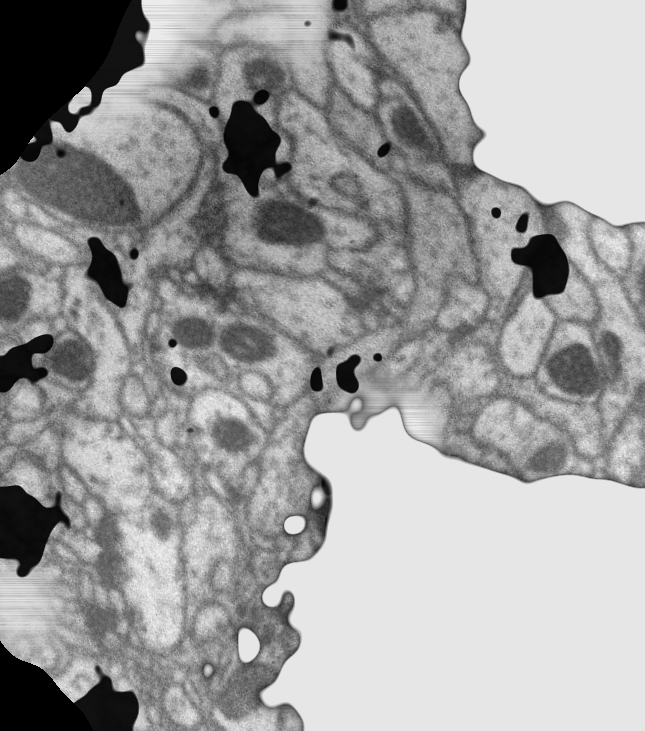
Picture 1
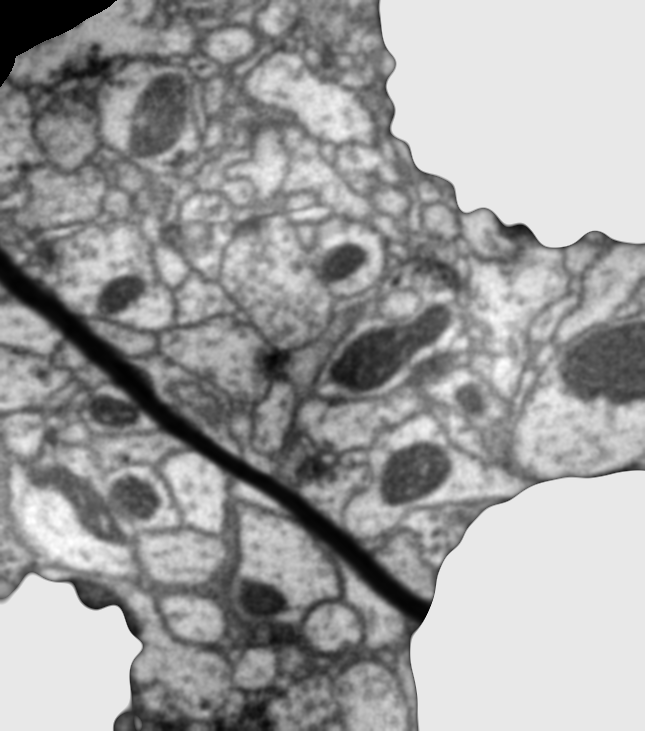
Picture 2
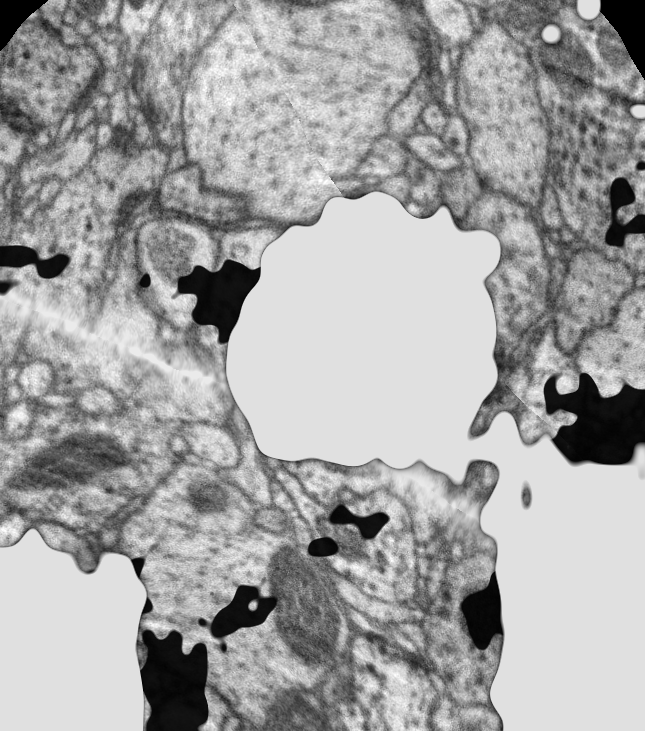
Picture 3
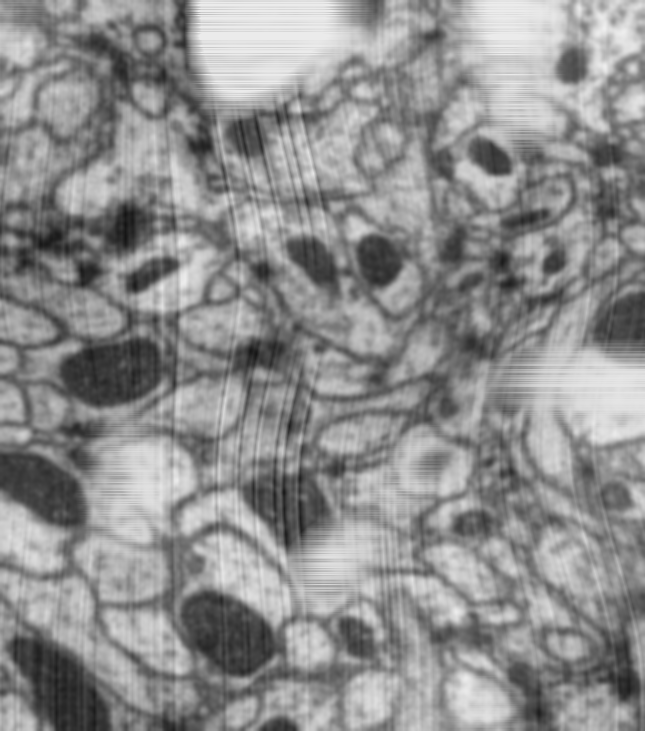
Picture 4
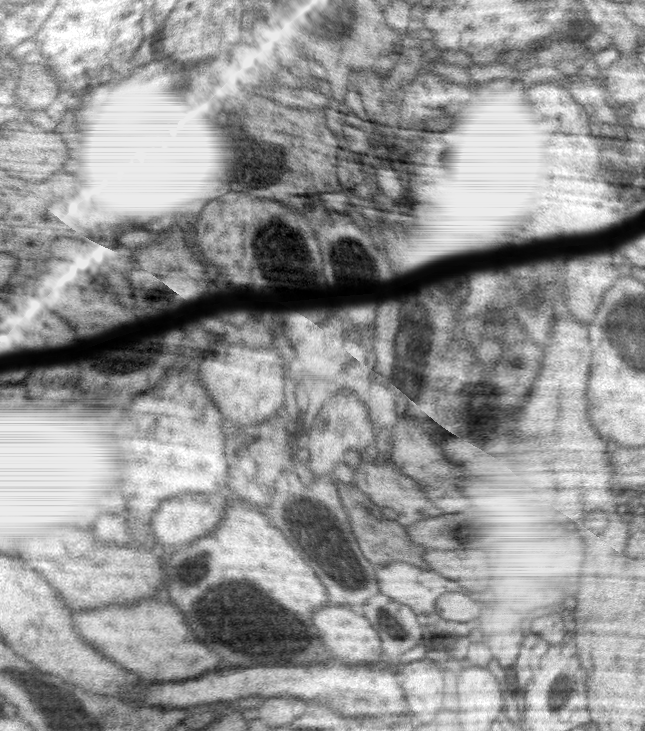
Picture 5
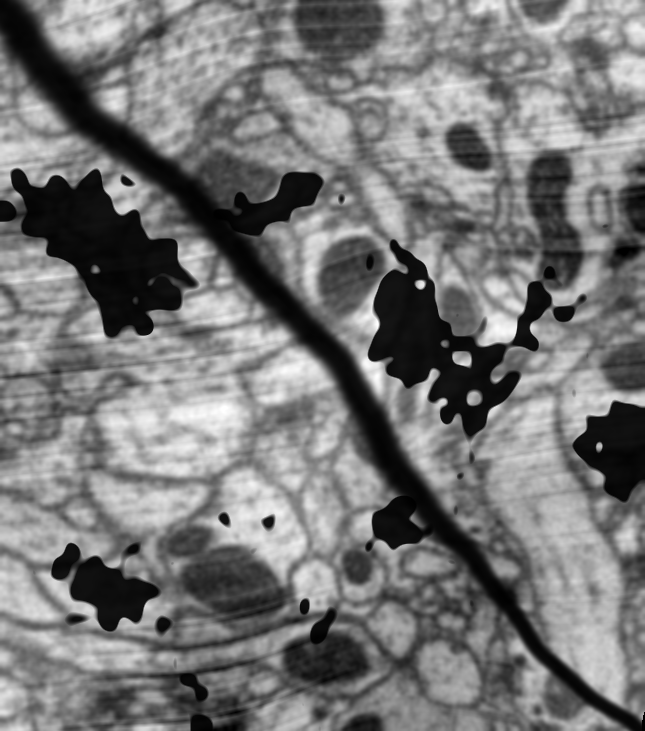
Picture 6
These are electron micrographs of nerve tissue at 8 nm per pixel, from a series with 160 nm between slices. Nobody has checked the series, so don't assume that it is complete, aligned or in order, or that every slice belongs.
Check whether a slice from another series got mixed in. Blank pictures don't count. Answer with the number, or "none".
3

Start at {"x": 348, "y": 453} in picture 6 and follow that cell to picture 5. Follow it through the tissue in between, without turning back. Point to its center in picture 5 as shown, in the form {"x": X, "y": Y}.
{"x": 381, "y": 540}

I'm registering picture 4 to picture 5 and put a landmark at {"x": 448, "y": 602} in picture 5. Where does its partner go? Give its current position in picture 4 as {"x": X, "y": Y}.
{"x": 420, "y": 602}

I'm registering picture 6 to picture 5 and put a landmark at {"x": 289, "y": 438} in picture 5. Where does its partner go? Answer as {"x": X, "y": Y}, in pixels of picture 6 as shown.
{"x": 313, "y": 408}

